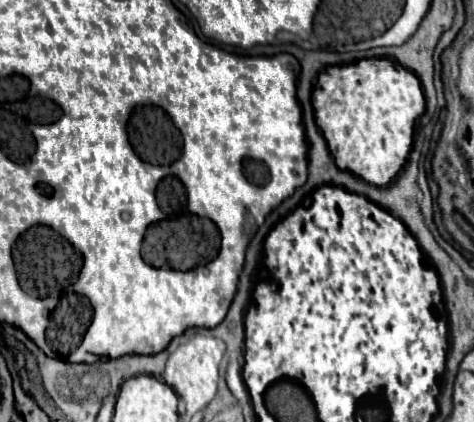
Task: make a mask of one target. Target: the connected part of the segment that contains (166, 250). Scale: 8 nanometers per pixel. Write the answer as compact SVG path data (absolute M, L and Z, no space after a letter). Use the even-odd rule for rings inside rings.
M183 215L179 219L165 219L165 221L153 223L145 233L141 257L147 265L157 267L157 269L191 271L195 267L201 267L213 261L219 253L219 247L221 247L221 239L213 223L203 225L203 221L185 221L185 215ZM205 229L209 231L207 239L205 239Z

